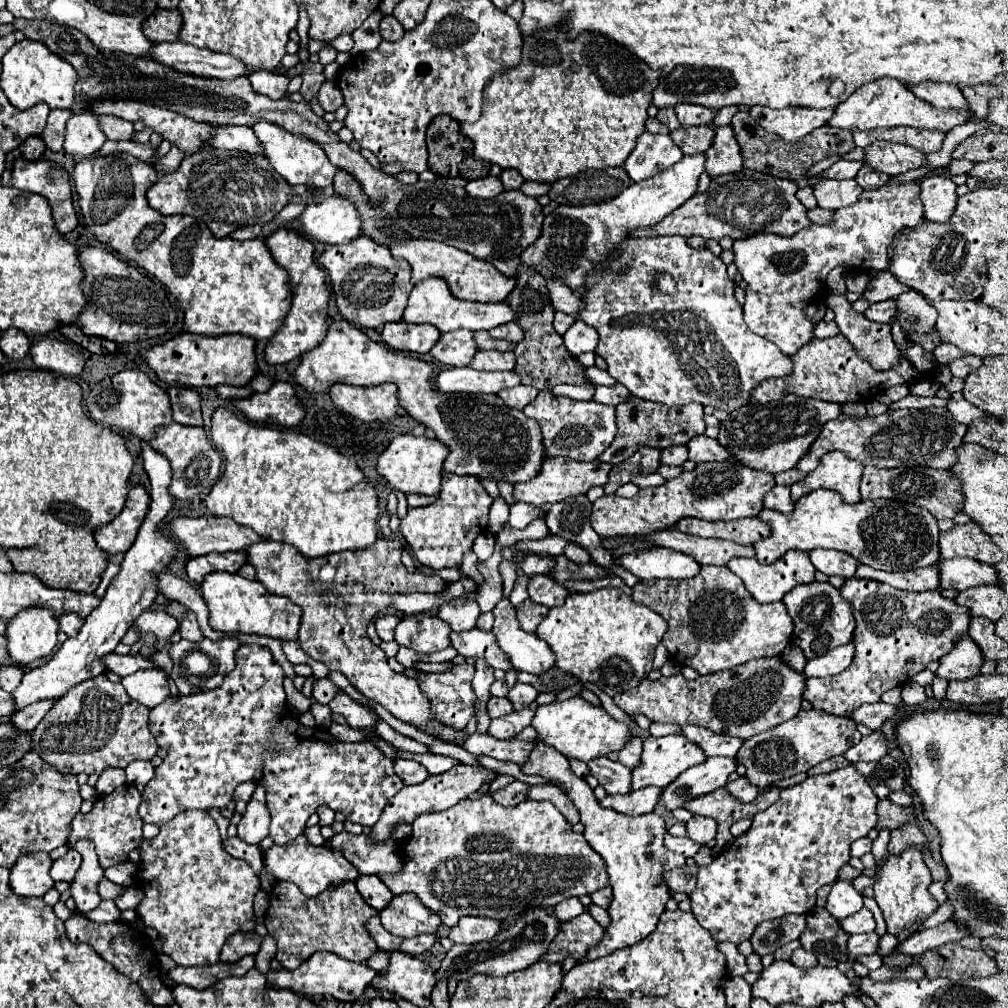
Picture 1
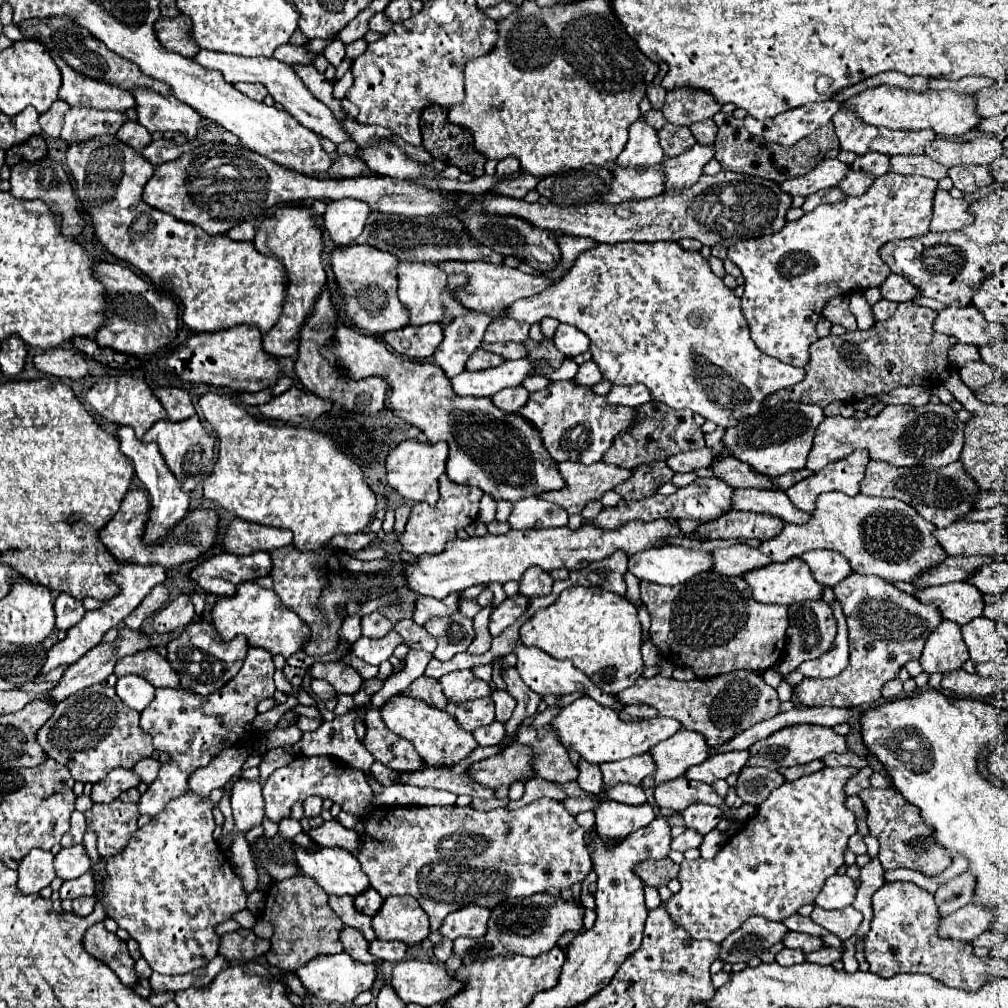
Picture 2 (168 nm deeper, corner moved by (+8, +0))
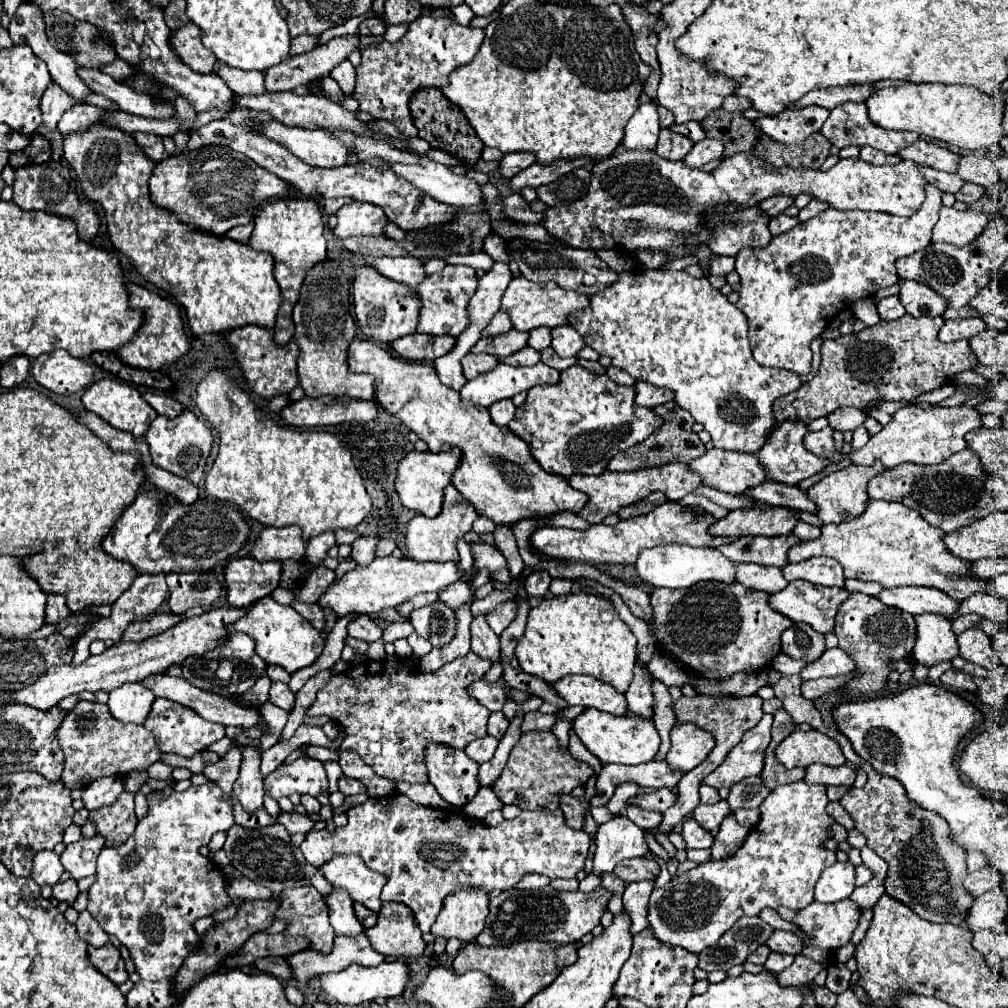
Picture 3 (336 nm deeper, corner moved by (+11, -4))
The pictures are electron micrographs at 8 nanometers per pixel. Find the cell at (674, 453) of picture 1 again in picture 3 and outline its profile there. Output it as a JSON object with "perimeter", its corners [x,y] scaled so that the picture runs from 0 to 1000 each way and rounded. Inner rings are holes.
{"perimeter":[[[720,445],[700,447],[696,453],[690,453],[690,457],[685,457],[683,465],[688,465],[696,479],[724,491],[738,491],[740,485],[760,475],[748,451],[722,449]]]}

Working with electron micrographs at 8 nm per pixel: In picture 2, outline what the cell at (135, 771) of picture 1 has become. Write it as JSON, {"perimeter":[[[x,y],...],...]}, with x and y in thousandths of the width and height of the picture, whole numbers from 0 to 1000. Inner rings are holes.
{"perimeter":[[[142,753],[142,755],[138,755],[138,759],[134,759],[132,761],[132,767],[136,767],[140,773],[142,773],[142,777],[150,777],[150,775],[154,775],[156,773],[156,767],[158,767],[158,763],[160,763],[160,755],[154,755],[154,753]]]}

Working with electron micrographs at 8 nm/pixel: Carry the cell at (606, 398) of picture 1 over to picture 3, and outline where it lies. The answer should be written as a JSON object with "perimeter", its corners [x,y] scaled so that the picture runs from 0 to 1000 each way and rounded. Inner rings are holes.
{"perimeter":[[[639,378],[631,380],[629,386],[631,386],[629,400],[637,402],[637,404],[651,404],[651,402],[657,402],[661,398],[667,398],[667,388],[665,386],[655,386],[655,384],[643,382]]]}

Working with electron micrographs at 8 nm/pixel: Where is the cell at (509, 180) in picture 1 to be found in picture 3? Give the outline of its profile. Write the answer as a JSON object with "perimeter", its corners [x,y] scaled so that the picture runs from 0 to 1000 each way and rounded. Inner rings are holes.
{"perimeter":[[[504,152],[500,154],[500,158],[496,160],[496,174],[498,176],[510,176],[512,172],[516,172],[518,168],[522,168],[524,164],[530,162],[530,154],[528,152]]]}

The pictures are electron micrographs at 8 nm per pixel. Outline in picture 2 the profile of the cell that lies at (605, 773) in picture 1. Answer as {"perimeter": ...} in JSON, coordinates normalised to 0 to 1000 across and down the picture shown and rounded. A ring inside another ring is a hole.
{"perimeter":[[[612,779],[610,783],[606,783],[606,787],[600,787],[600,789],[604,793],[620,797],[620,799],[638,799],[638,797],[642,797],[638,781],[632,781],[632,779]]]}

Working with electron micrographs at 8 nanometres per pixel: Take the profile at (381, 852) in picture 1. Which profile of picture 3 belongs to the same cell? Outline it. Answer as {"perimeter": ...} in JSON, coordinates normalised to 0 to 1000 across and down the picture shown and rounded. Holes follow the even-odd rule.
{"perimeter":[[[280,805],[278,811],[276,811],[276,816],[280,816],[286,822],[288,828],[292,828],[292,826],[306,828],[310,824],[310,820],[312,820],[312,814],[306,809],[298,809],[294,805],[290,805],[290,807]]]}

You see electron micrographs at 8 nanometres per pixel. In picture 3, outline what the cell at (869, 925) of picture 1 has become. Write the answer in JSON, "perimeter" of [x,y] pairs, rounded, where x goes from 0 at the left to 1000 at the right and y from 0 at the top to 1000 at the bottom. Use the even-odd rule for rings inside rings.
{"perimeter":[[[837,892],[831,896],[806,896],[800,902],[792,904],[792,910],[788,912],[788,916],[798,924],[798,928],[804,932],[798,936],[798,947],[817,955],[817,945],[825,945],[829,941],[833,941],[835,938],[839,938],[847,926],[847,922],[851,920],[851,912],[853,912],[853,902],[849,900],[849,896],[845,892]]]}

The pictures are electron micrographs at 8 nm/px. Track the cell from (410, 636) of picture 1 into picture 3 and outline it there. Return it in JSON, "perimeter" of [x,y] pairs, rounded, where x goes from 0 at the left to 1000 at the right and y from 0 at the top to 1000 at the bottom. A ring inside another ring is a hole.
{"perimeter":[[[409,628],[409,630],[405,632],[405,638],[407,638],[409,646],[411,646],[413,650],[417,650],[417,652],[421,652],[423,648],[427,648],[427,644],[429,644],[427,636],[423,636],[421,632],[417,632],[415,628]]]}

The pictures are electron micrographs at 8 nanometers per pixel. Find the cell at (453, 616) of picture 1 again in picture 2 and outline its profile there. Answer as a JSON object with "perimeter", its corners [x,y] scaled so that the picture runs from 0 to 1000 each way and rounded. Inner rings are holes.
{"perimeter":[[[447,588],[441,594],[428,594],[428,592],[414,592],[412,596],[412,606],[410,606],[410,616],[414,620],[422,620],[426,612],[436,612],[436,610],[447,610],[455,604],[455,590]]]}

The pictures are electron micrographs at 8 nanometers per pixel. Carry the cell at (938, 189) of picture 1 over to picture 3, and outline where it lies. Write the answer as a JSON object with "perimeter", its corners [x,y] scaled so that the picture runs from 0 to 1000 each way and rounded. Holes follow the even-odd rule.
{"perimeter":[[[935,205],[925,237],[954,245],[964,241],[976,229],[978,221],[980,215],[972,209],[964,209],[964,207],[950,209],[946,205]]]}

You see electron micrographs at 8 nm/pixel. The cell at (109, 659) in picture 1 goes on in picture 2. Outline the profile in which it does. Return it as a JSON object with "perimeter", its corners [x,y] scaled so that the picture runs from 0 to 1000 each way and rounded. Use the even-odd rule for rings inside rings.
{"perimeter":[[[144,644],[142,648],[122,652],[122,656],[118,656],[118,660],[114,662],[114,670],[116,672],[138,670],[148,678],[152,678],[152,682],[180,684],[178,668],[154,644]]]}

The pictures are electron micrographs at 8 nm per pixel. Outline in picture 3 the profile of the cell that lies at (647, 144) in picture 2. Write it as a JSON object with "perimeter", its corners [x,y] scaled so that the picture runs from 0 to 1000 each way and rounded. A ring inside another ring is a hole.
{"perimeter":[[[651,100],[643,104],[635,104],[635,108],[625,116],[621,124],[621,134],[617,140],[619,150],[631,150],[631,148],[643,148],[649,150],[653,142],[653,110],[651,110]]]}

